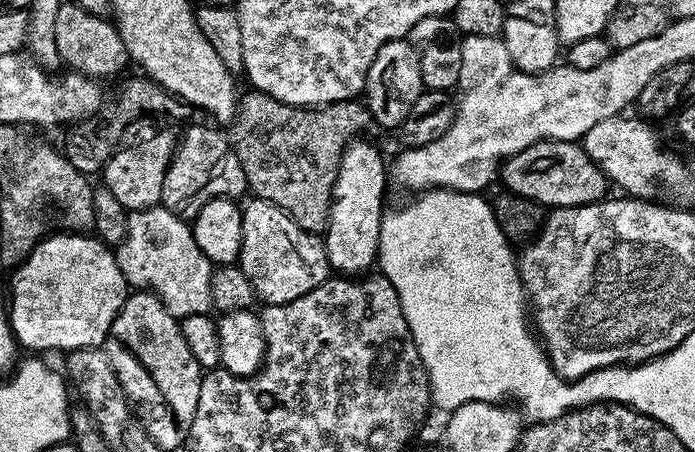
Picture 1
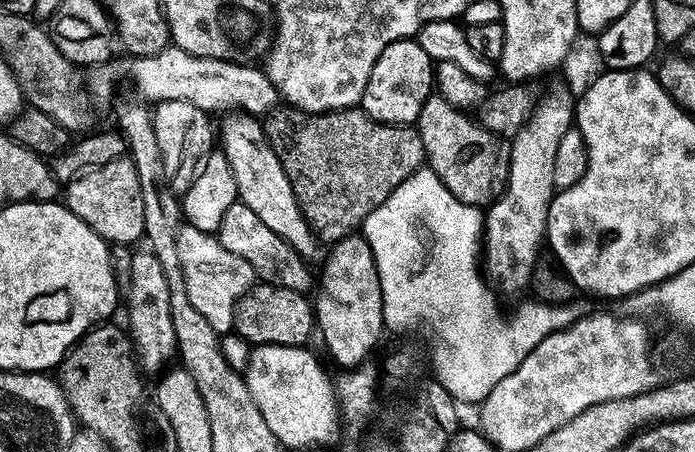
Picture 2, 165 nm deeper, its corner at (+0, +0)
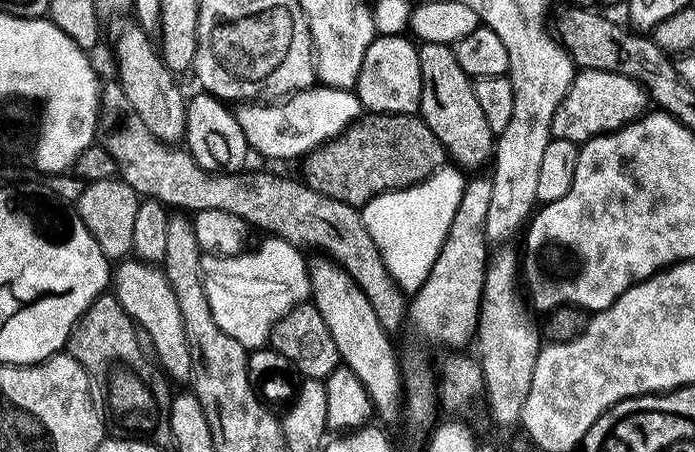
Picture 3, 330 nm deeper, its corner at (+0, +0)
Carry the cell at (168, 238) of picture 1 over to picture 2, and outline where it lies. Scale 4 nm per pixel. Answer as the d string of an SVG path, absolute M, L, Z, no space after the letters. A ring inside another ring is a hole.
M181 227L178 238L178 258L182 262L182 274L186 278L186 290L190 294L190 302L194 302L194 310L214 326L214 330L222 338L233 335L236 327L236 308L240 300L258 284L255 270L246 262L246 258L238 258L238 254L230 254L226 246L213 233Z

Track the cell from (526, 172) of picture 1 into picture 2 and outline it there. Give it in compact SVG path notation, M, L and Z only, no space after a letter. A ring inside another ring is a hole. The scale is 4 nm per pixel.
M438 94L426 102L418 121L418 131L424 143L427 167L438 174L446 190L450 190L458 202L484 210L504 195L508 189L512 150L501 137L481 128L471 115L459 112Z

